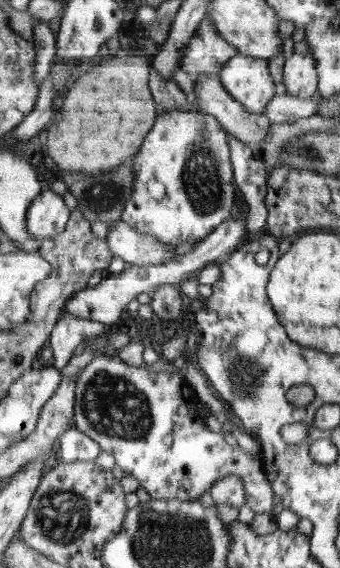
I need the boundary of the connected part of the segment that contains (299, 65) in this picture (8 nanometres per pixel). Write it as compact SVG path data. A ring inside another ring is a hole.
M293 53L286 59L285 79L286 94L297 98L311 98L319 91L319 62L313 54Z

